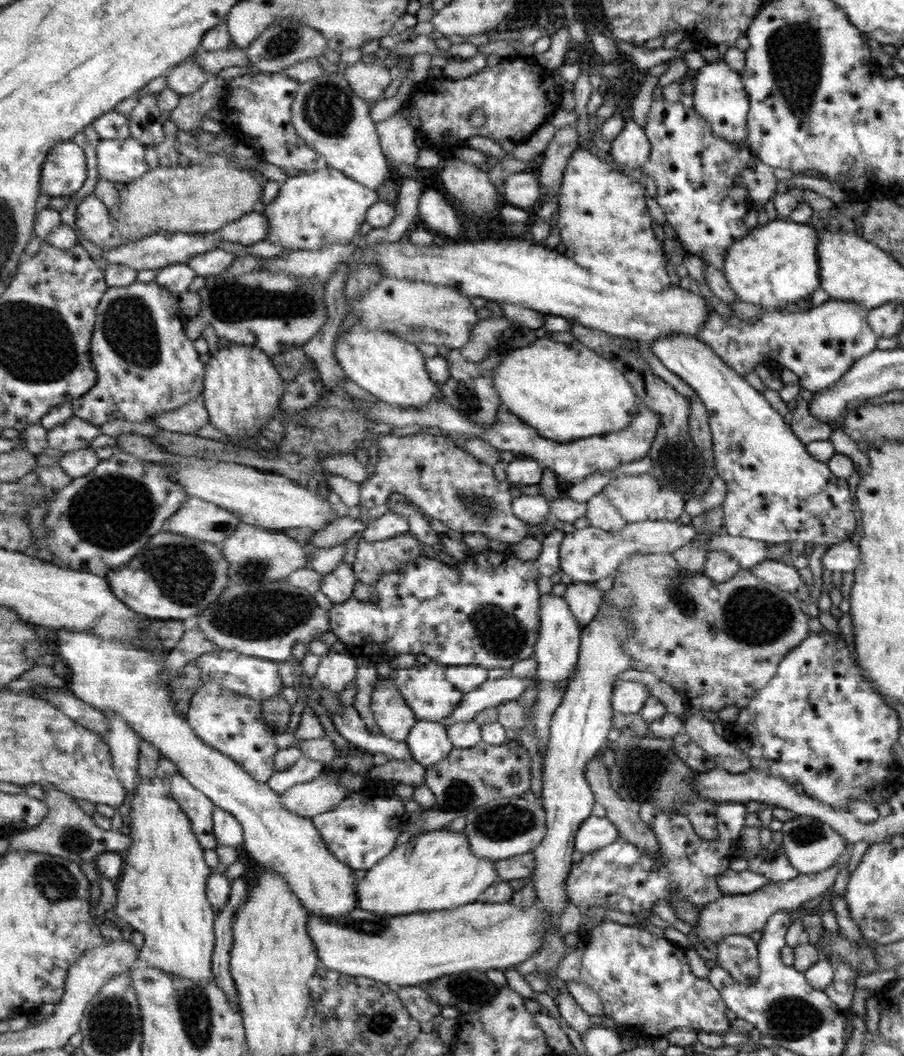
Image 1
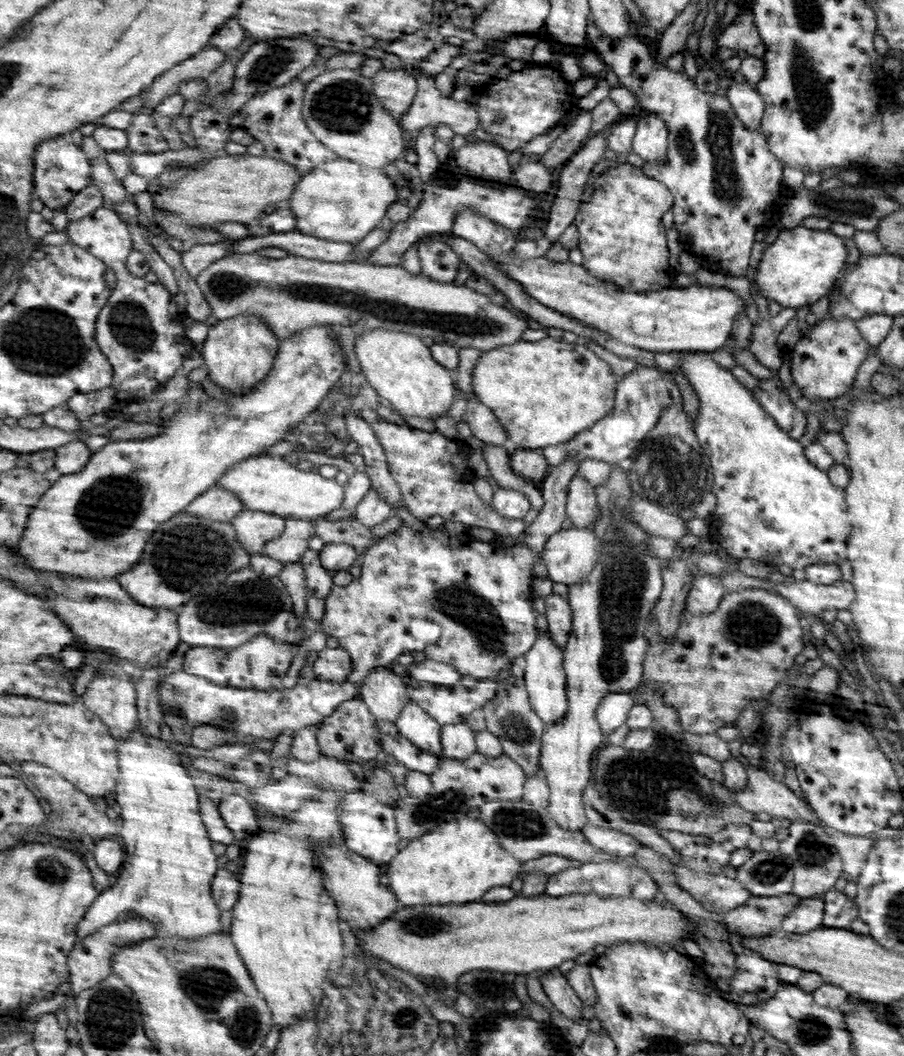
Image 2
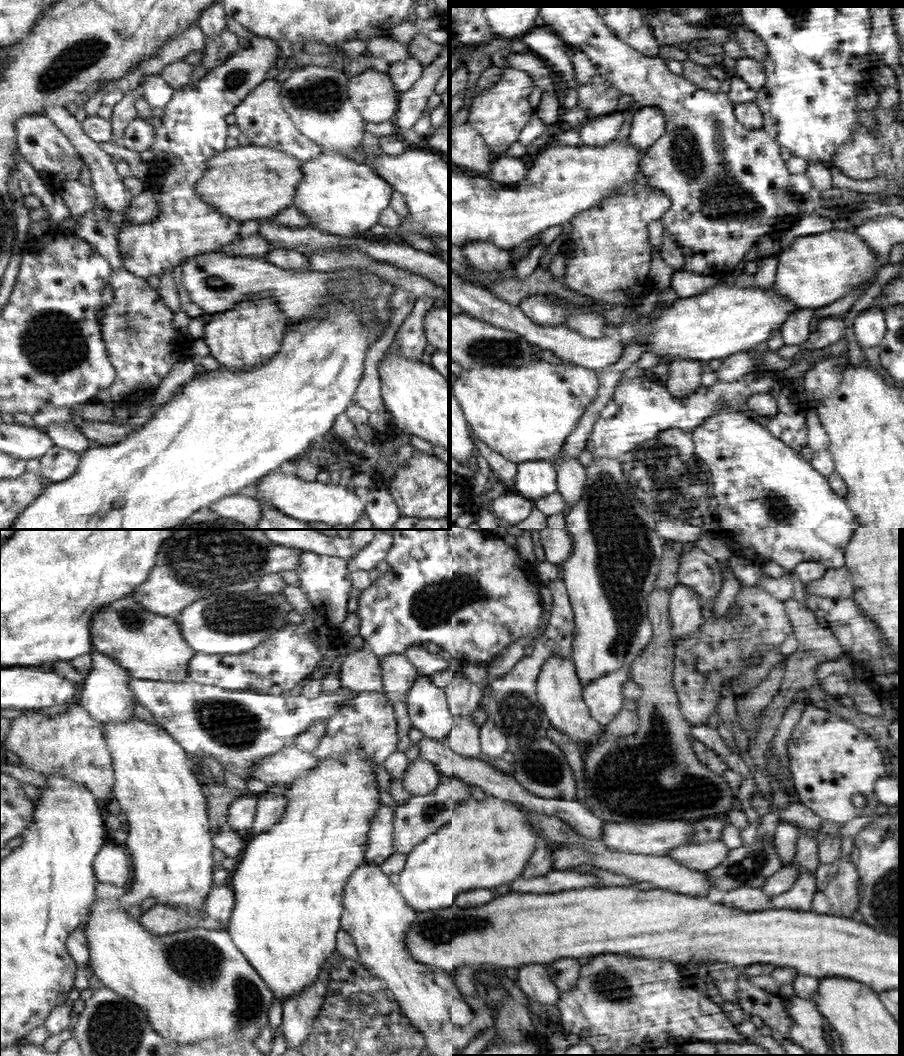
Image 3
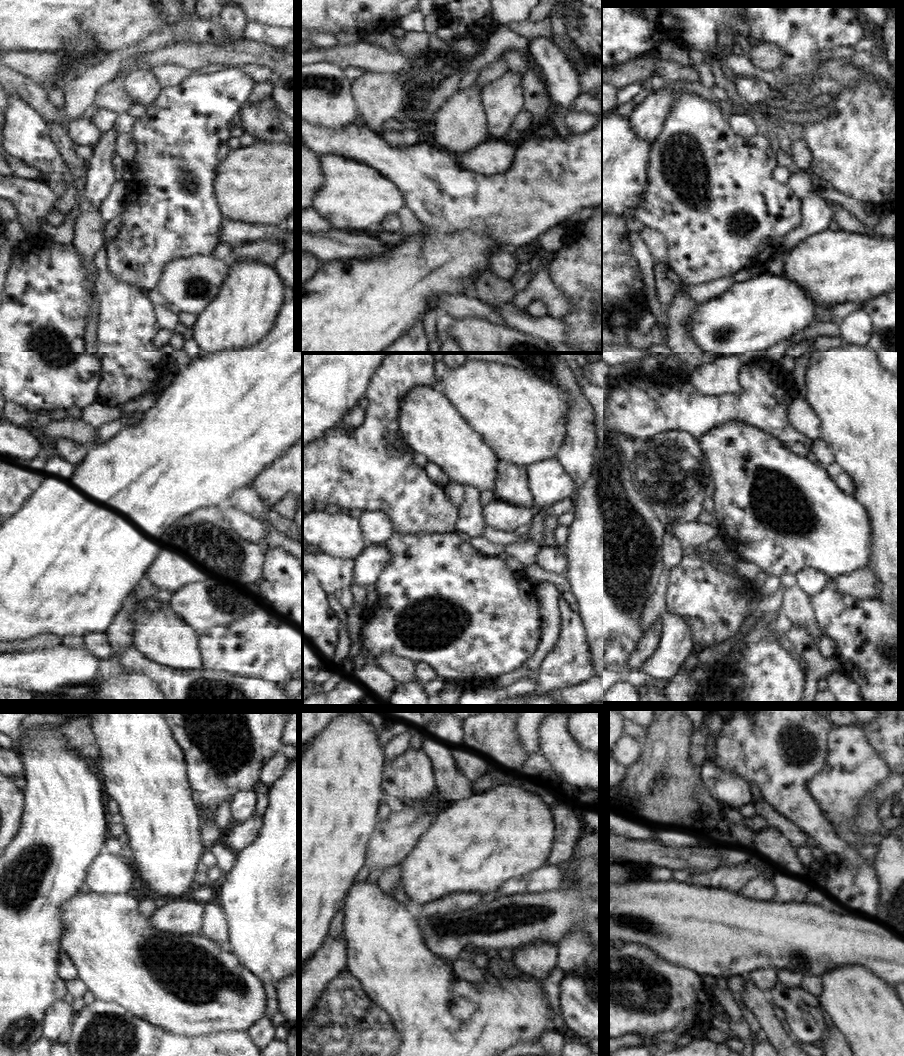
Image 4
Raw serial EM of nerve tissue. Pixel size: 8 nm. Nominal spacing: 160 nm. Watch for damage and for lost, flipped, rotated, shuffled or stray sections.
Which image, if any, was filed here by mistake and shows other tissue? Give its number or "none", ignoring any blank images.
none

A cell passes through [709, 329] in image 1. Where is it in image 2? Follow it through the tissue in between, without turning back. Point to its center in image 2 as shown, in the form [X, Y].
[824, 363]

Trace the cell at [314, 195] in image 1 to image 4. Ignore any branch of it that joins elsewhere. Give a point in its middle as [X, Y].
[355, 196]

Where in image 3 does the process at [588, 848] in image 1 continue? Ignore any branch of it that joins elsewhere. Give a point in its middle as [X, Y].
[656, 839]

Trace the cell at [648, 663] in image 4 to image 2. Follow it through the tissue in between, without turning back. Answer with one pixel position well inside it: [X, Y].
[706, 593]

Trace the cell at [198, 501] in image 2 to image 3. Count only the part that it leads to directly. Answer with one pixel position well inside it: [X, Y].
[241, 508]

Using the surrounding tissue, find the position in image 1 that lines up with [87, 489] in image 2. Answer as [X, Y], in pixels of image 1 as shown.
[86, 495]

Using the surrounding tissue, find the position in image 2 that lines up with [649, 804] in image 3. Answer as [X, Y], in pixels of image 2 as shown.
[656, 813]

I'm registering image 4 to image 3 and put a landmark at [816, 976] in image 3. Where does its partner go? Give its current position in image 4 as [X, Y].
[832, 974]

